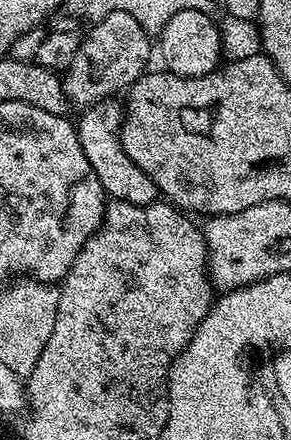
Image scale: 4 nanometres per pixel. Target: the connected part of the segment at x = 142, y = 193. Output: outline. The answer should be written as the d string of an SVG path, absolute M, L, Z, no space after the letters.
M111 98L96 102L90 108L81 113L76 120L80 146L84 150L84 158L88 158L88 166L100 178L102 189L107 197L120 202L132 202L132 206L148 206L159 199L160 193L156 182L128 158L128 154L122 149L122 125L124 123L124 108L117 99Z

